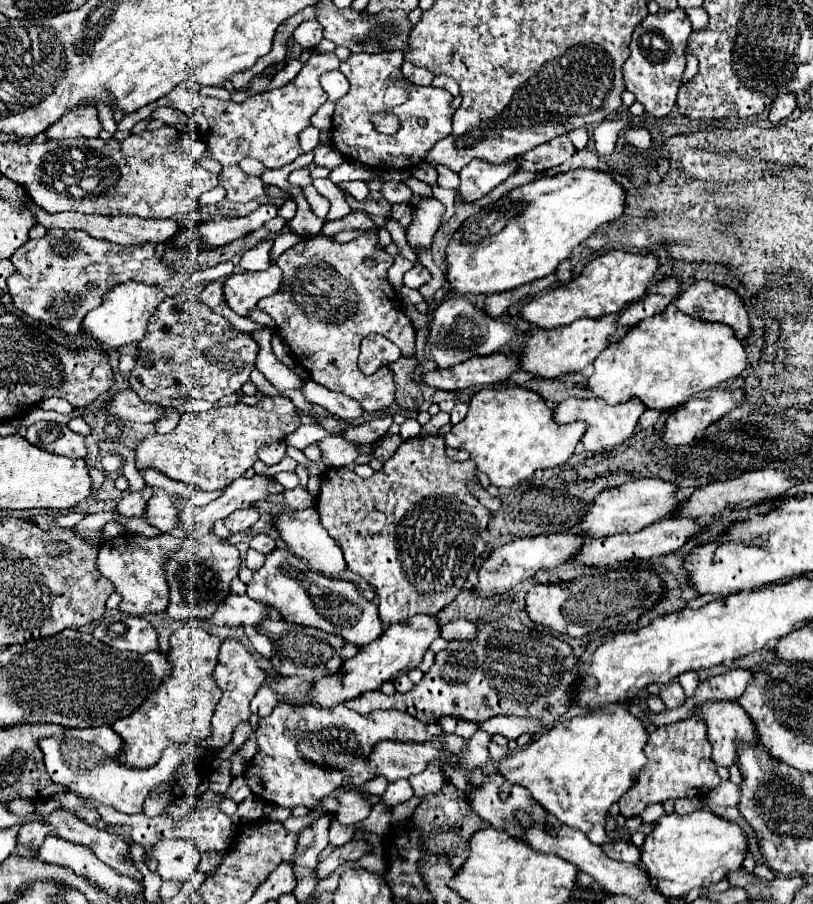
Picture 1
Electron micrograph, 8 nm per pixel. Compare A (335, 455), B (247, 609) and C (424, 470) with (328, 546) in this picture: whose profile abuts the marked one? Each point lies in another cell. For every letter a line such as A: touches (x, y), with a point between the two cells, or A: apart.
A: apart
B: apart
C: touches (331, 536)

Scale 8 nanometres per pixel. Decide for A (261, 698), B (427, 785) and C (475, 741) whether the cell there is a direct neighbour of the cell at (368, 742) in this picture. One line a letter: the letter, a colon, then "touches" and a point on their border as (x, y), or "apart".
A: touches (273, 709)
B: apart
C: touches (396, 741)

